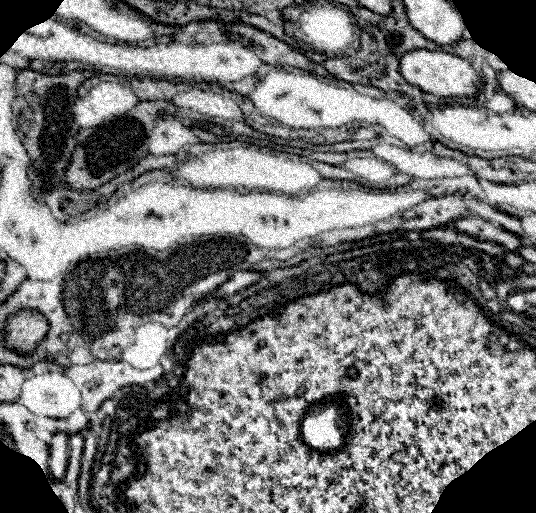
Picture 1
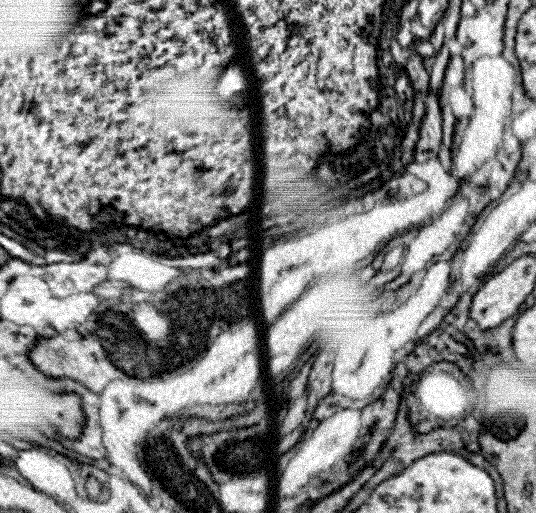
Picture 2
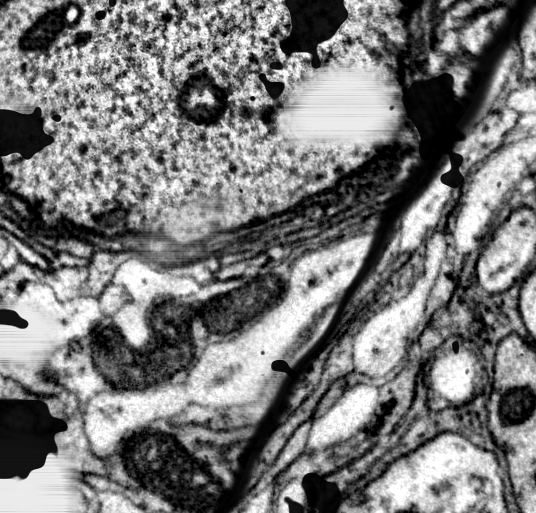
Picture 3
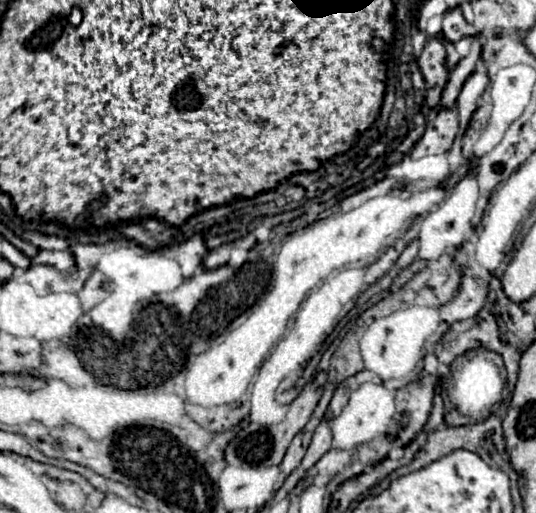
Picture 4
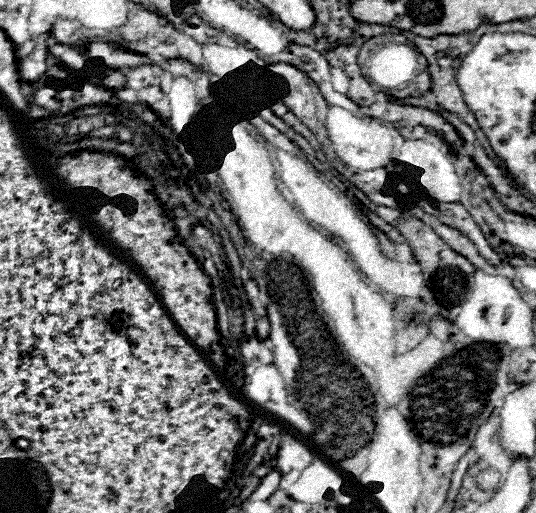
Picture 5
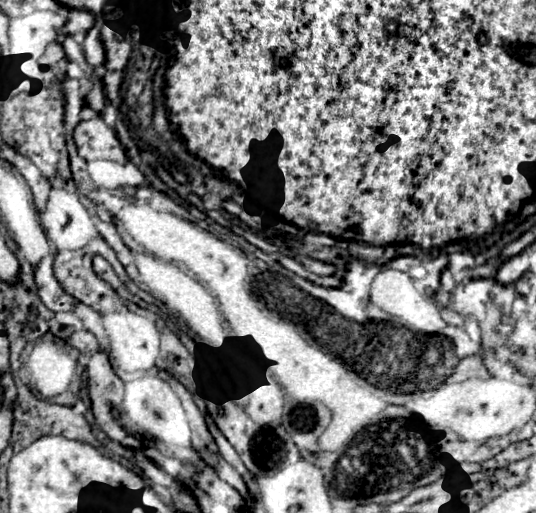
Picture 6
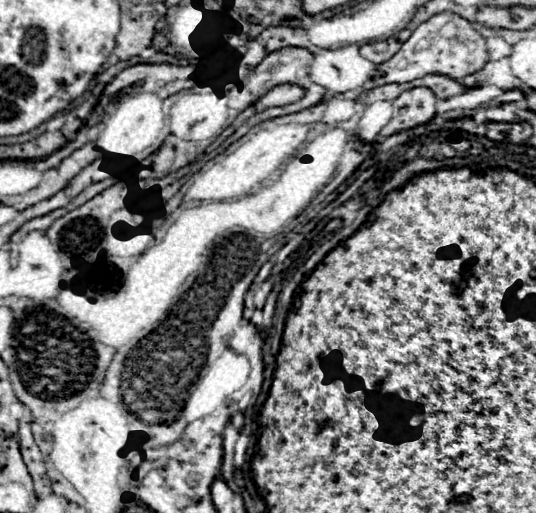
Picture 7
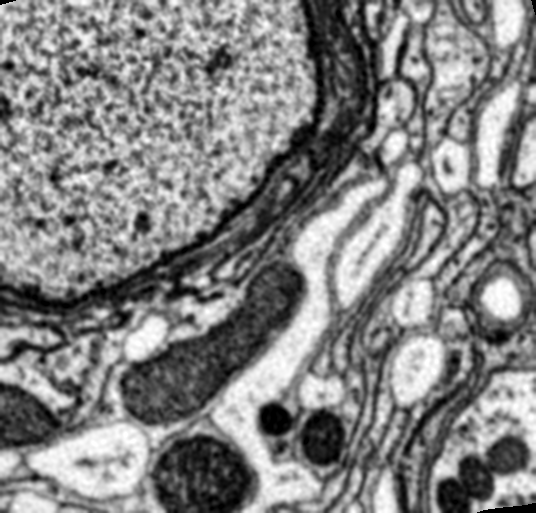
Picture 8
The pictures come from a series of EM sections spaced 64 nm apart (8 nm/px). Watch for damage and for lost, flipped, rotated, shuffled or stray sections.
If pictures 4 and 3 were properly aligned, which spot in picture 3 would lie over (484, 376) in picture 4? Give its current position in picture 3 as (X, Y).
(464, 359)

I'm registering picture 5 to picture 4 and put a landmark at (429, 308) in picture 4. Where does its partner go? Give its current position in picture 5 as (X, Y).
(324, 108)

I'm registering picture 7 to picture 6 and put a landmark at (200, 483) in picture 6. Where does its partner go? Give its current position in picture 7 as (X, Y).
(60, 163)

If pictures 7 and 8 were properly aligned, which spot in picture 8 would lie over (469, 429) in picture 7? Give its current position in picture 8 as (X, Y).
(69, 85)

